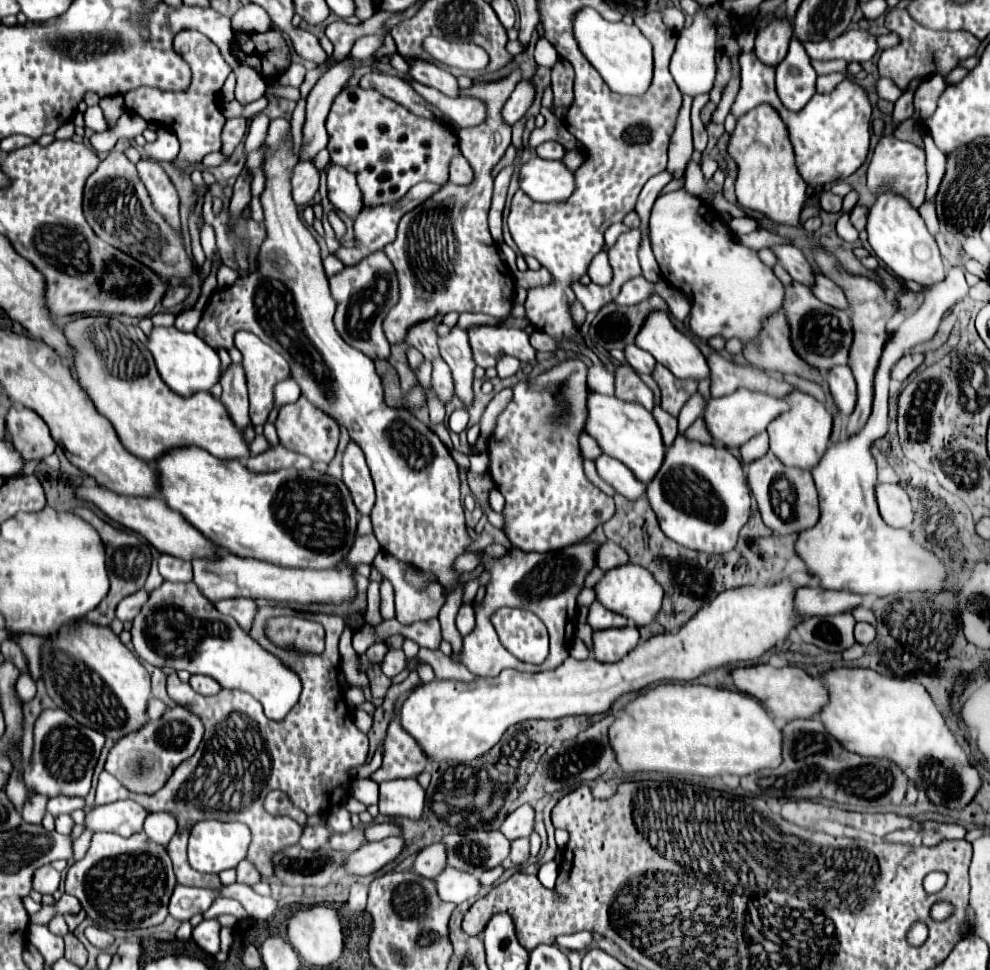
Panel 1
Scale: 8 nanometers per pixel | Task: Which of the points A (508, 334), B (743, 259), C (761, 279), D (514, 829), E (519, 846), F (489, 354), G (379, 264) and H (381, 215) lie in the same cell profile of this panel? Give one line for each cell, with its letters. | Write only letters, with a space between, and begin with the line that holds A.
A F
B C
D
E
G
H

